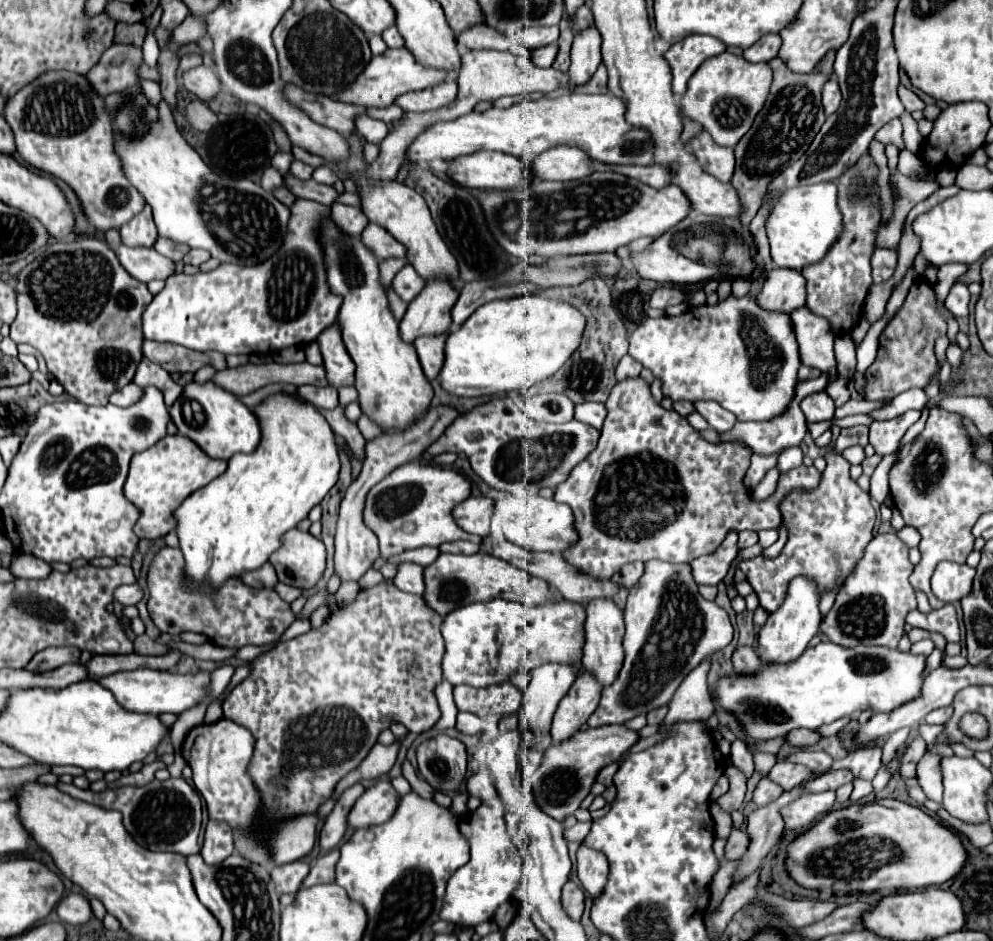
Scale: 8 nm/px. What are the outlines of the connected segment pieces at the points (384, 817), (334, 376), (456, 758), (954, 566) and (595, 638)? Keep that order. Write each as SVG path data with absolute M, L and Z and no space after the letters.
M378 781L370 789L366 789L364 795L354 803L348 825L354 829L360 829L368 825L386 823L396 813L398 803L400 803L400 795L398 791L394 791L392 783Z
M334 323L328 331L324 331L324 333L318 337L318 343L320 343L322 357L324 357L324 369L326 369L326 379L328 379L328 383L330 383L332 387L336 387L336 389L354 385L356 365L354 365L354 361L348 357L348 351L344 349L338 323Z
M436 735L418 747L416 757L420 775L438 791L456 793L466 779L466 749L458 739Z
M942 561L938 563L934 575L932 575L932 591L938 599L952 603L966 597L972 589L972 579L976 575L976 569L968 567L966 563L952 563Z
M594 599L594 603L586 605L586 621L584 621L584 631L586 631L586 643L584 643L584 653L582 653L582 665L586 671L594 673L596 679L606 687L610 685L624 659L622 651L622 635L624 635L624 619L622 619L622 609L614 603L614 599Z

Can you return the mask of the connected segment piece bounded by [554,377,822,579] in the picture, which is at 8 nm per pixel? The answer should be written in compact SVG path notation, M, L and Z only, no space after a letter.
M642 377L616 383L606 401L606 409L608 415L596 449L578 463L570 477L554 491L554 501L570 505L574 513L574 529L578 533L578 541L562 551L562 557L568 563L574 563L578 571L594 575L594 579L610 579L618 567L636 561L646 563L650 559L660 559L668 563L690 563L700 555L714 553L730 529L778 529L782 523L782 499L798 489L814 489L822 479L822 473L816 467L802 465L784 473L776 493L758 503L742 483L752 451L736 443L708 443L680 413L668 411L656 403L650 385Z

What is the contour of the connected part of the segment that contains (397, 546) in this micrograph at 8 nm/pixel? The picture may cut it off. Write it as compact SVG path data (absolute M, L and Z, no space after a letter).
M412 461L388 473L366 495L364 523L376 533L380 541L380 559L376 559L372 569L378 571L382 563L386 563L390 557L406 549L416 549L424 545L440 547L444 541L458 541L458 539L480 543L482 539L478 535L462 531L452 519L454 505L458 505L468 495L470 495L470 483L460 473L448 467L420 465L418 461Z

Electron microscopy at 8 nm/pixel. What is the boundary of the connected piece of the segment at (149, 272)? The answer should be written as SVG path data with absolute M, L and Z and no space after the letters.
M120 245L116 255L122 267L142 283L150 283L152 279L168 279L174 273L174 263L156 253L152 247Z

